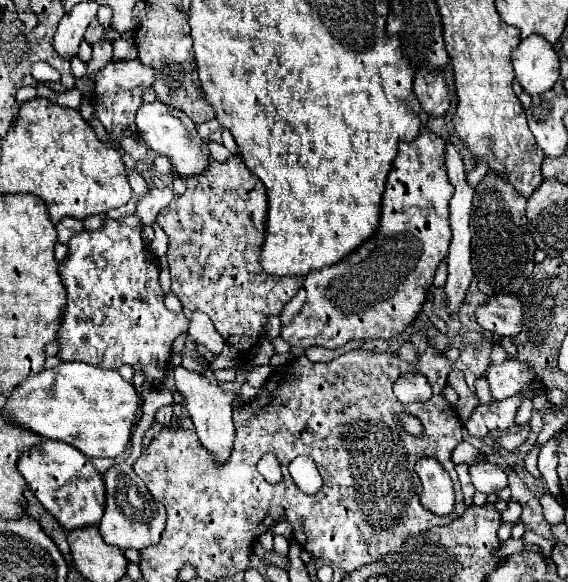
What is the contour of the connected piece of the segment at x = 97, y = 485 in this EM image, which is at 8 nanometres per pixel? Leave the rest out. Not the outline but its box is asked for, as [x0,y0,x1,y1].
[17,440,105,530]

